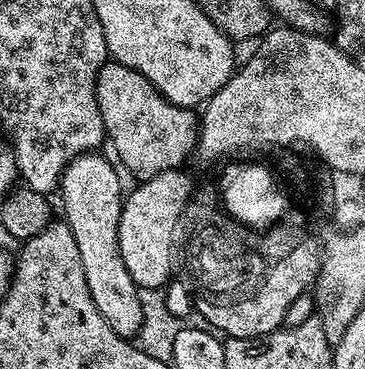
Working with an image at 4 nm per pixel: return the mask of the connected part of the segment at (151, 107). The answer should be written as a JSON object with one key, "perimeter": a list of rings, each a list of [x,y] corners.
{"perimeter":[[[106,61],[97,74],[95,97],[99,101],[107,142],[115,145],[119,161],[123,161],[138,180],[184,168],[189,154],[194,154],[198,116],[190,108],[167,101],[167,97],[163,97],[147,77],[143,77],[143,73],[116,61]]]}

